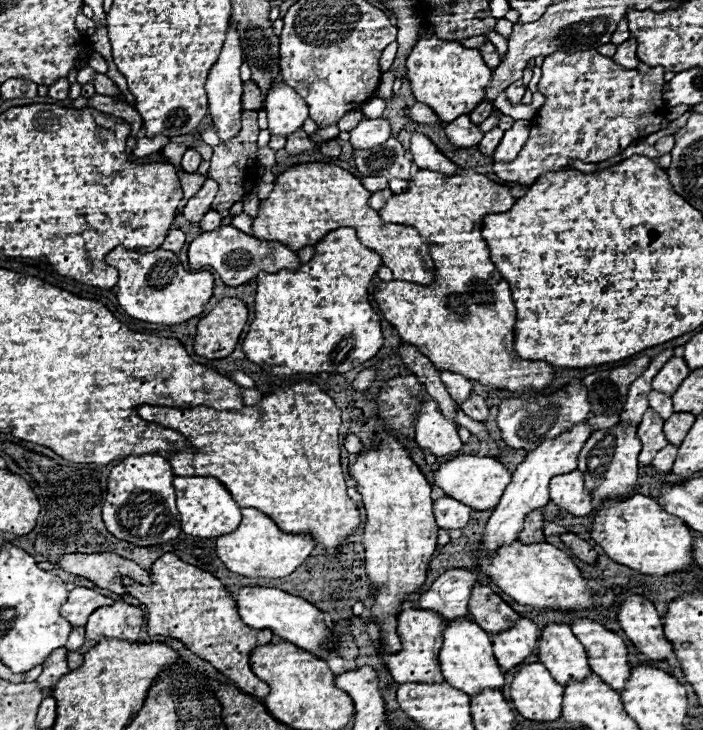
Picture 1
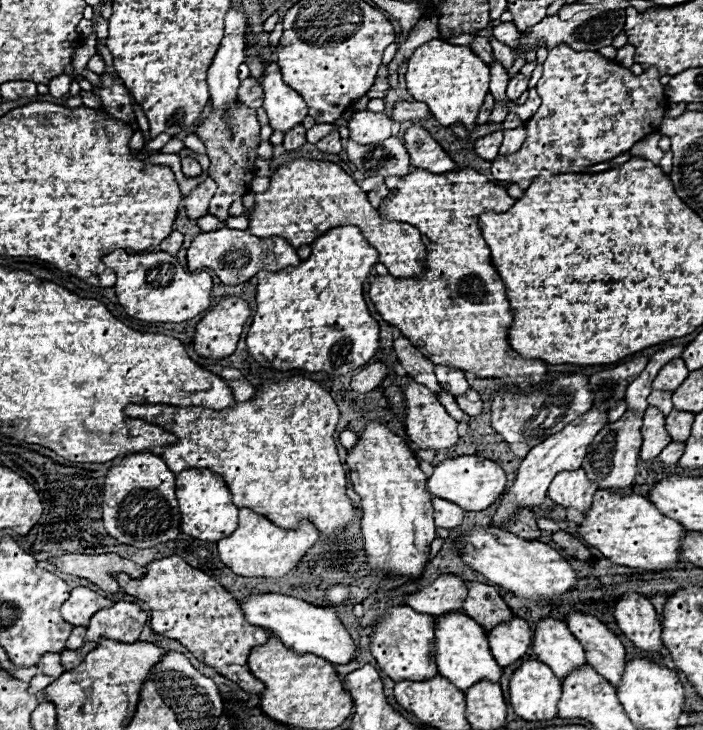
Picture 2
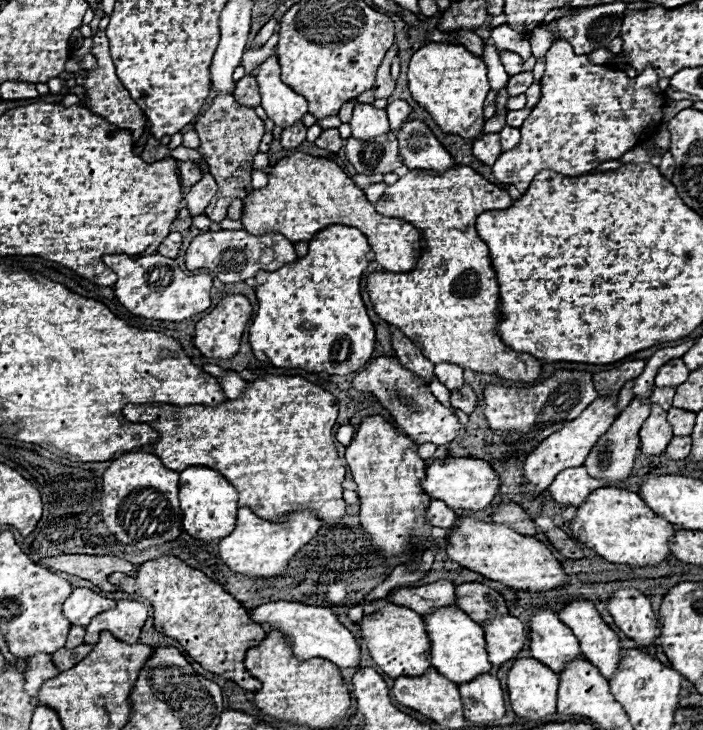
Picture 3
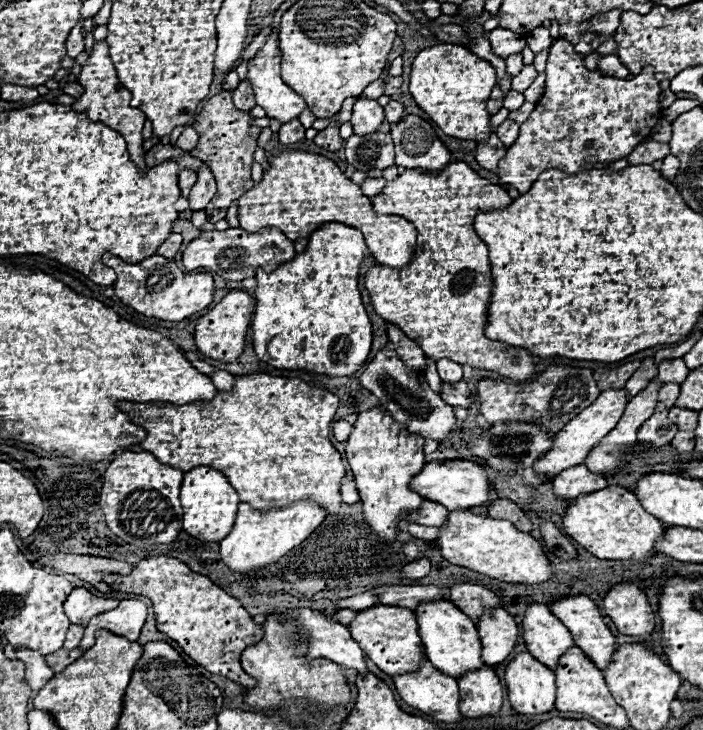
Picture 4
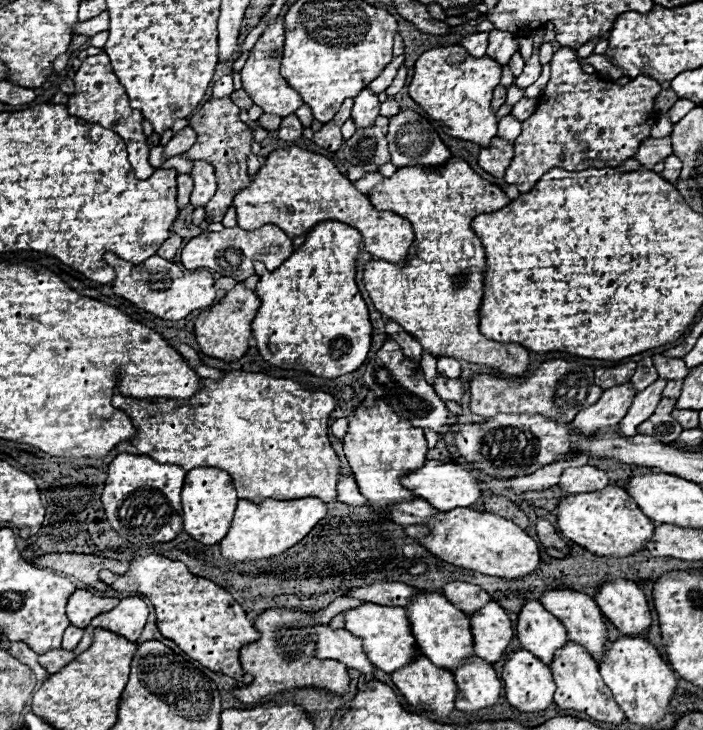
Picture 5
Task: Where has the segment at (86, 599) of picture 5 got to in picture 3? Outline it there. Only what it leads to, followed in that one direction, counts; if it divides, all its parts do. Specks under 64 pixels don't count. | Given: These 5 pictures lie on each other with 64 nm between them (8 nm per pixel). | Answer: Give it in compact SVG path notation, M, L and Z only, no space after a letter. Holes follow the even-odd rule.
M74 588L70 598L64 602L64 616L70 620L70 624L88 626L96 614L110 610L114 606L116 600L102 598L88 588Z

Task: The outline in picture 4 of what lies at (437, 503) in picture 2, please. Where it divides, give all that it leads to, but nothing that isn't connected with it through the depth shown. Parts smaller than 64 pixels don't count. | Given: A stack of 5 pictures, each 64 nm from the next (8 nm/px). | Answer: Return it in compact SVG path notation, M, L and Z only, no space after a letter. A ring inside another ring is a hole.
M424 500L422 508L418 508L416 512L408 512L404 516L408 524L414 522L414 524L424 524L424 526L442 526L446 524L446 518L448 518L448 510L430 500Z

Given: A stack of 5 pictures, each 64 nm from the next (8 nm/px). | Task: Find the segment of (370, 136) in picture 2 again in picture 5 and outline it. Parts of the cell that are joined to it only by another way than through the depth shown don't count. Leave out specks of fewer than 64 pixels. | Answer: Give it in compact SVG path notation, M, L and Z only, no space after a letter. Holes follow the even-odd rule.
M362 88L362 92L354 98L354 108L352 108L352 118L358 128L368 128L376 122L380 116L380 100L370 88Z

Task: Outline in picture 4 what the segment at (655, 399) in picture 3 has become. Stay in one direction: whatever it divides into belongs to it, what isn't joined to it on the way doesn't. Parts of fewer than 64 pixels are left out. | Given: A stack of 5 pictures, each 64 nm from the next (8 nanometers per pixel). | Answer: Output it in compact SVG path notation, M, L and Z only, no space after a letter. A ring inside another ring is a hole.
M664 384L664 386L660 388L660 392L658 392L658 398L660 398L660 402L664 402L668 408L672 408L678 394L680 394L680 386L678 386L678 384Z

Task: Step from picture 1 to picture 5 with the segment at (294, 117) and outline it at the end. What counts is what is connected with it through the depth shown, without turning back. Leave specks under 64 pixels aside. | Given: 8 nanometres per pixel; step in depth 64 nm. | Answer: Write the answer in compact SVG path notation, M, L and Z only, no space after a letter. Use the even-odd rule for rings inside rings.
M274 18L272 22L268 22L266 30L262 32L258 42L250 50L250 56L240 72L242 74L242 90L248 92L248 96L254 100L254 104L258 104L266 114L278 114L280 118L294 114L302 106L302 98L298 96L298 92L294 92L294 88L290 88L286 84L286 80L282 80L282 76L280 76L284 38L286 38L284 18Z

